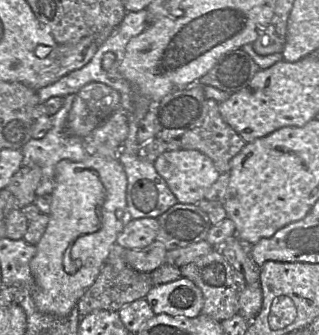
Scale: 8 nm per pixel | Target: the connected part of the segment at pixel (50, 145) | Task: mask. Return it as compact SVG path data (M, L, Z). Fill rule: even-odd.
M70 94L64 97L64 103L60 110L51 116L51 128L42 139L30 139L21 149L23 154L22 166L36 164L41 168L42 177L35 193L36 196L51 194L54 189L55 167L61 160L70 160L74 162L84 161L89 154L83 148L83 139L81 137L69 134L66 129L66 120L72 107L76 94Z

